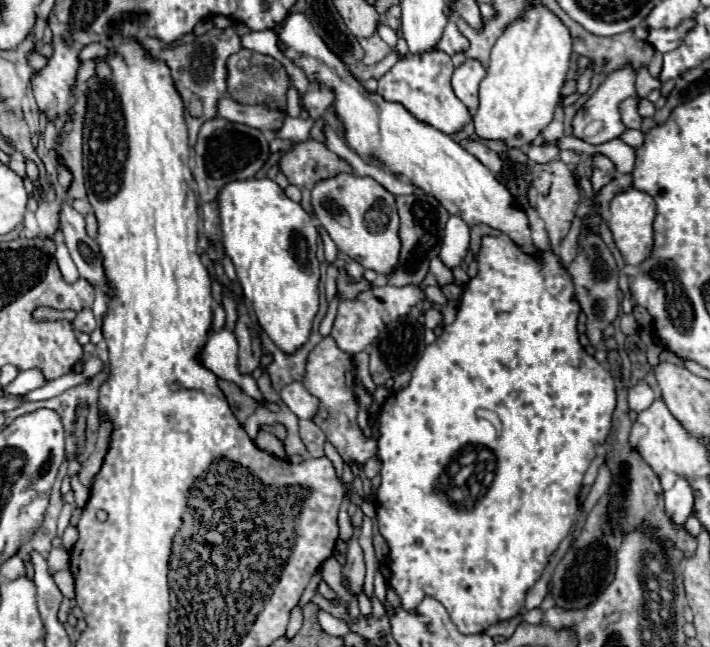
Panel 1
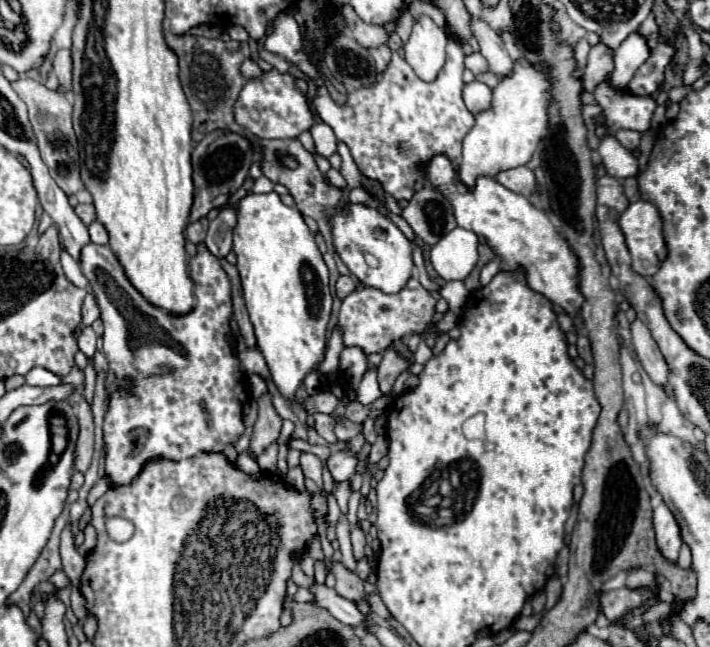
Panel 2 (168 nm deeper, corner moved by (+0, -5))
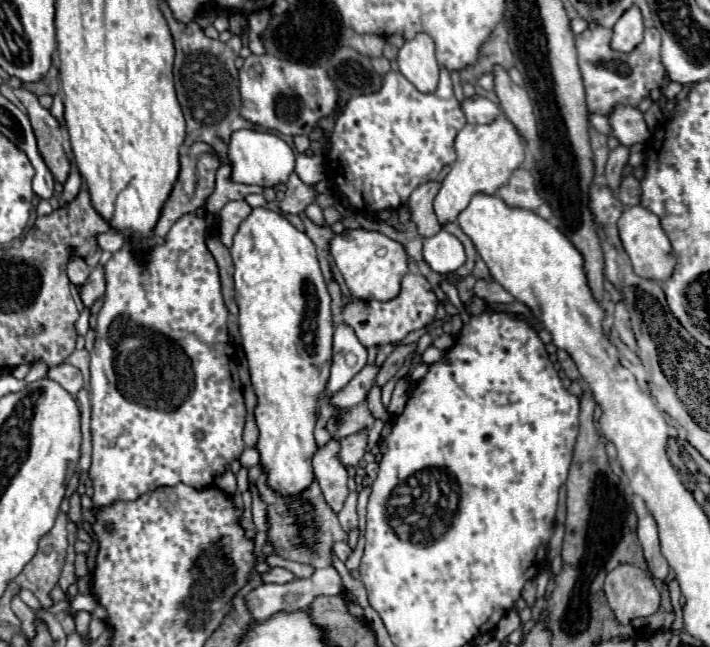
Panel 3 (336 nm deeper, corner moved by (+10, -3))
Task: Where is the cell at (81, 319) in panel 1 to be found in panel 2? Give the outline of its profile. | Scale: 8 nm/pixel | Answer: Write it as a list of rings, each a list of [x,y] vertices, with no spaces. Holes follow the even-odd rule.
[[[88,293],[84,299],[84,307],[82,307],[82,323],[92,325],[98,317],[100,317],[100,309],[98,309],[96,297],[92,293]]]

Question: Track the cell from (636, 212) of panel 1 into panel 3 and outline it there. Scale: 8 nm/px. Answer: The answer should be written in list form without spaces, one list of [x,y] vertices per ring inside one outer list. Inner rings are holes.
[[[642,205],[626,207],[622,217],[618,219],[618,231],[620,231],[624,251],[628,253],[636,275],[640,275],[644,279],[652,279],[652,281],[664,281],[664,279],[668,279],[668,275],[672,275],[672,267],[674,267],[676,259],[672,255],[670,241],[660,227],[660,219],[652,211],[644,209]]]

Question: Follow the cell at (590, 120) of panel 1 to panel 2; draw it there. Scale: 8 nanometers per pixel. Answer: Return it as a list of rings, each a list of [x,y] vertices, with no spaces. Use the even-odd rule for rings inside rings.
[[[638,31],[630,33],[626,41],[614,51],[614,73],[610,77],[612,85],[616,89],[622,89],[628,85],[628,81],[634,77],[636,69],[650,57],[650,49],[646,45],[646,37]]]

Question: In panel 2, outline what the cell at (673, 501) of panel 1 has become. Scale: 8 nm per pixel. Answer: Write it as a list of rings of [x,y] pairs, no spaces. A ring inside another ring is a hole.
[[[662,503],[654,509],[654,531],[656,531],[656,545],[660,549],[660,553],[664,555],[666,561],[676,563],[678,559],[678,551],[682,547],[682,537],[680,537],[680,527],[674,519],[674,515],[670,513],[670,509]]]

